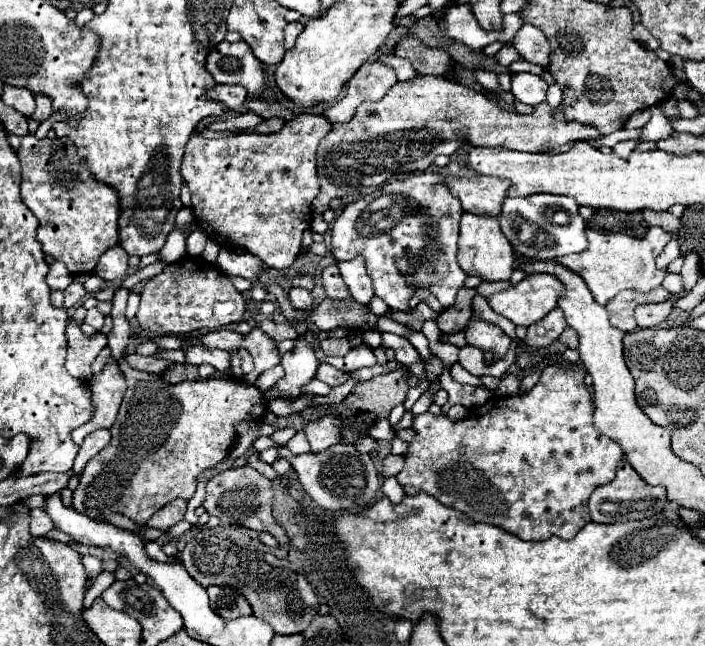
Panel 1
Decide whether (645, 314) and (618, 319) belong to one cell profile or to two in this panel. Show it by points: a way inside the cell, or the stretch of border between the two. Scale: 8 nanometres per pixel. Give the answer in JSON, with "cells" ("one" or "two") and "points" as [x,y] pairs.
{"cells":"two","points":[[639,328],[636,318],[634,317],[635,310],[640,305],[666,302],[666,299],[669,299],[671,297],[671,294]]}

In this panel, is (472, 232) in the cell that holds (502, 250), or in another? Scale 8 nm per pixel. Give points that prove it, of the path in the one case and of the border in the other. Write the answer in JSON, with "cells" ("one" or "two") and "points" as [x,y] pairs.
{"cells":"one","points":[[482,244]]}

